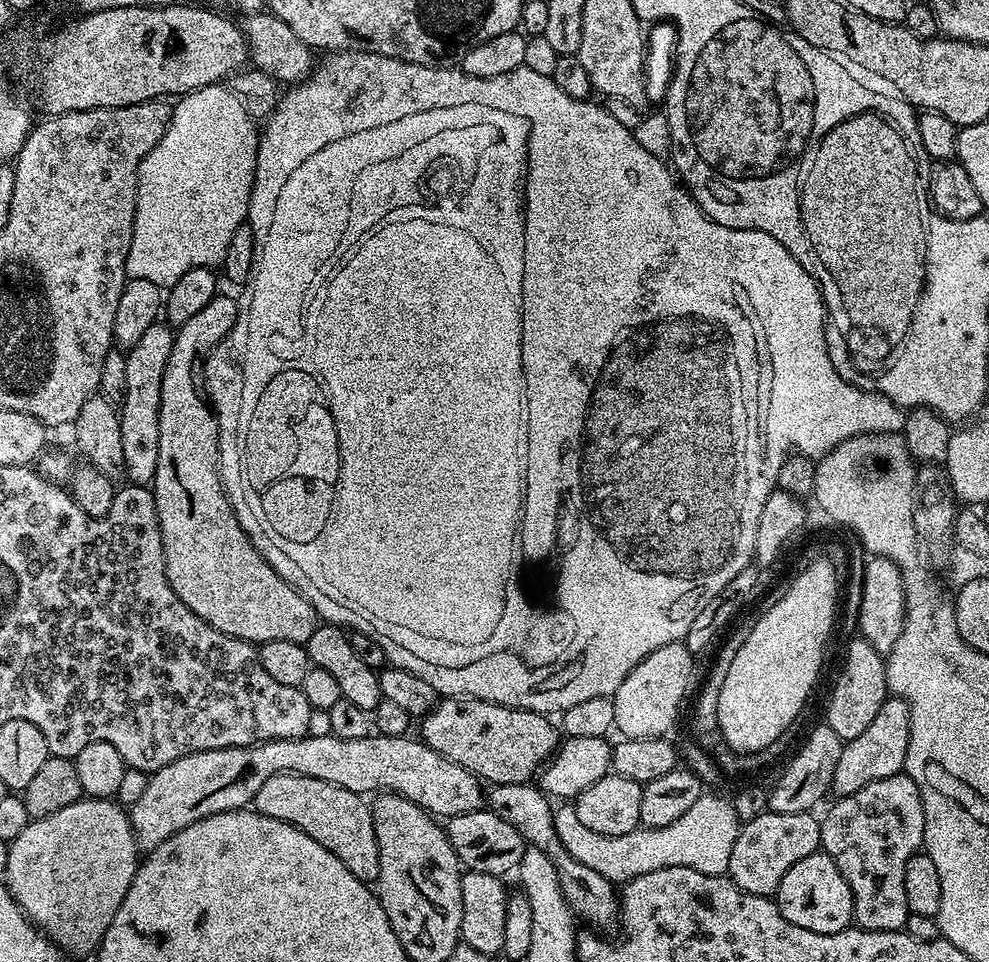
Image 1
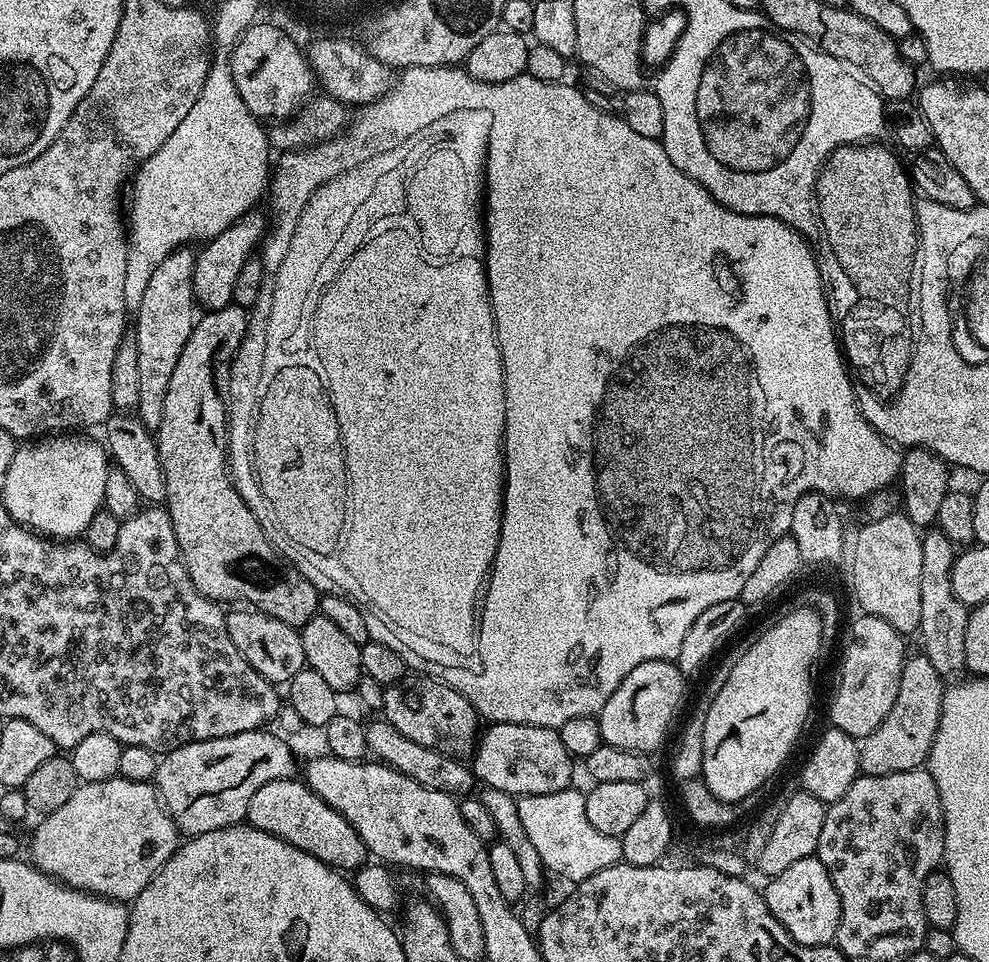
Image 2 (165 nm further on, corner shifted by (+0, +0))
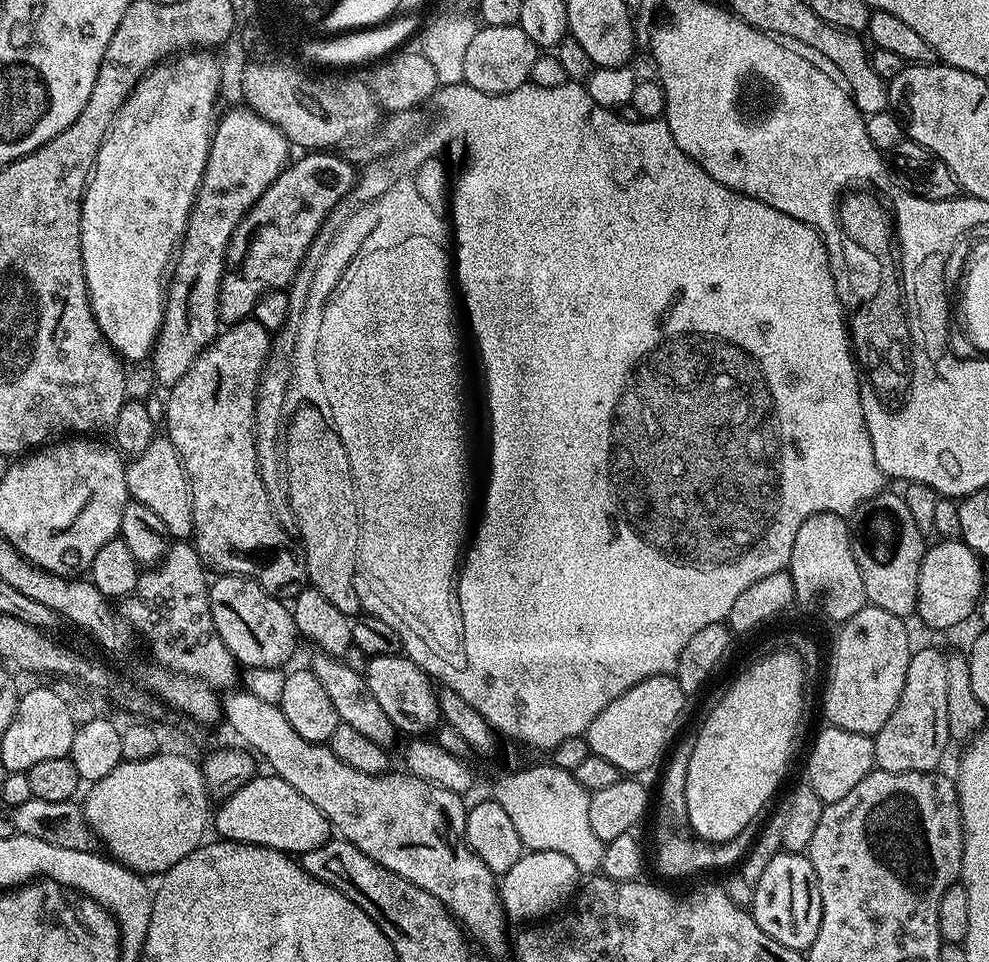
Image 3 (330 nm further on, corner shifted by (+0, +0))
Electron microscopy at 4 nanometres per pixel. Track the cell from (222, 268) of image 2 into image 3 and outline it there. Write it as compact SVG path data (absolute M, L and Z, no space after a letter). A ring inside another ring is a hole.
M312 150L304 156L301 160L293 159L284 171L278 174L278 178L273 184L268 187L266 194L262 194L262 198L258 198L258 202L254 202L254 206L242 218L242 222L238 222L238 226L234 230L234 234L230 238L230 246L228 247L228 257L224 263L224 273L222 274L222 282L218 290L218 318L221 325L227 326L229 324L237 324L243 320L251 317L254 306L258 302L258 298L262 298L264 292L278 292L287 289L290 284L295 281L296 273L300 271L301 264L304 263L304 256L308 252L308 248L314 242L316 235L318 235L320 228L326 222L328 216L335 210L336 204L342 202L347 198L348 192L353 191L358 183L358 172L353 164L347 160L343 155L333 154L328 150Z

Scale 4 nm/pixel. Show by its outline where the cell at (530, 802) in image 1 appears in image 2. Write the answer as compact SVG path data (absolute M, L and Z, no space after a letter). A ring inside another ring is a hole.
M377 718L367 721L366 742L368 751L379 763L387 764L389 768L406 774L406 778L414 778L422 786L430 790L446 792L449 796L459 797L461 794L471 793L474 777L471 767L463 759L447 756L438 750L430 750L430 746L418 746L418 742L410 742L406 734L398 734L389 720ZM376 755L376 756L375 756Z

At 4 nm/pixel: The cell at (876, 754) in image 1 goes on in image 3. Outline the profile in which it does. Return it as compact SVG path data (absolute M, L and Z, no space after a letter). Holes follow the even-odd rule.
M917 647L912 653L906 682L902 686L902 694L898 698L898 706L894 706L894 714L886 718L886 726L878 730L874 737L876 745L875 767L881 772L930 772L939 769L940 759L944 751L950 747L948 727L946 726L946 674L948 673L948 656L936 648Z

